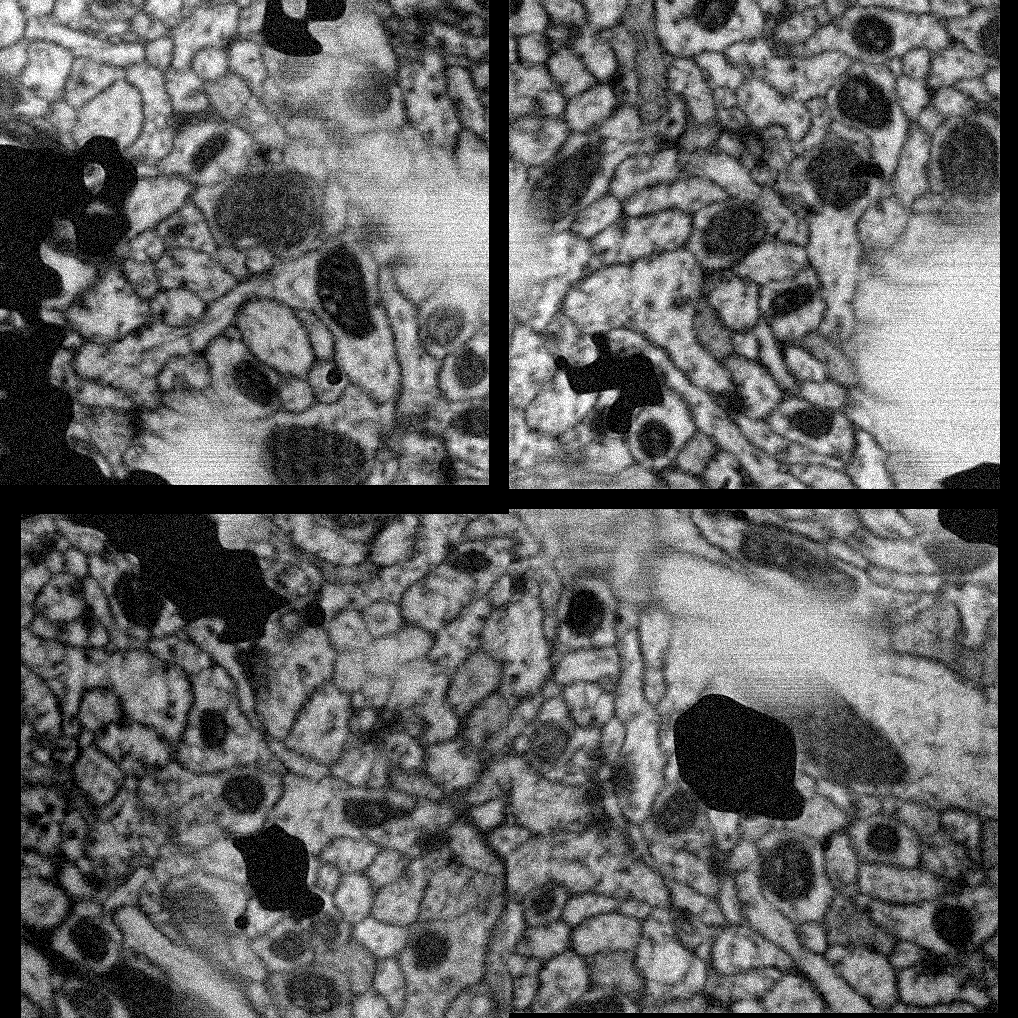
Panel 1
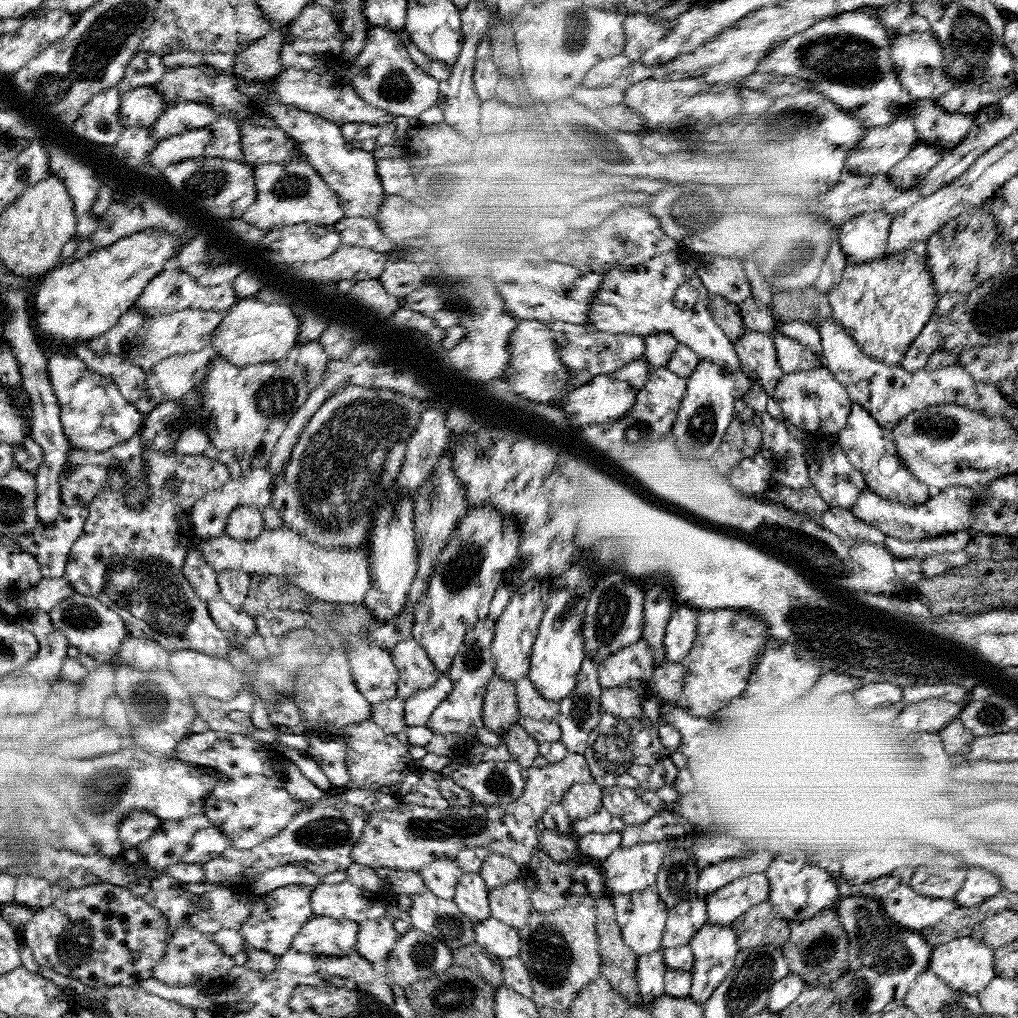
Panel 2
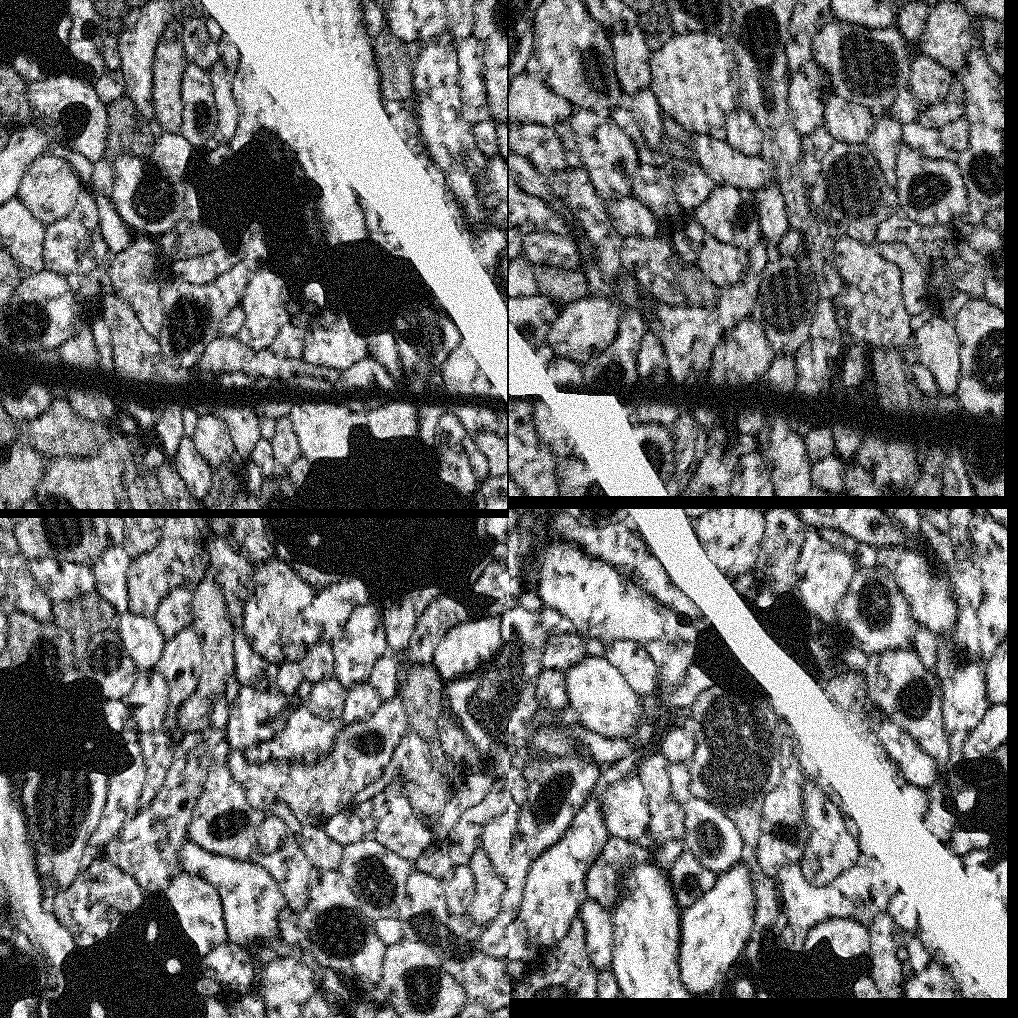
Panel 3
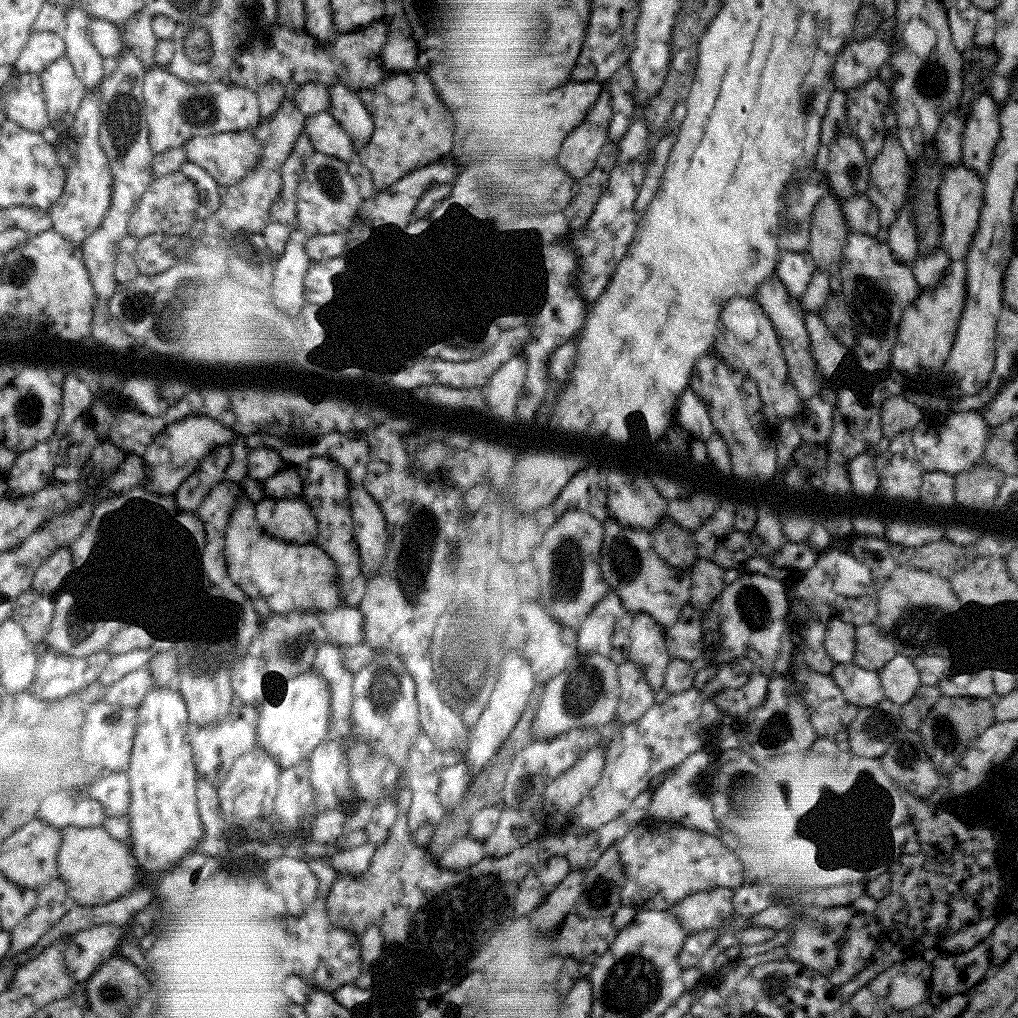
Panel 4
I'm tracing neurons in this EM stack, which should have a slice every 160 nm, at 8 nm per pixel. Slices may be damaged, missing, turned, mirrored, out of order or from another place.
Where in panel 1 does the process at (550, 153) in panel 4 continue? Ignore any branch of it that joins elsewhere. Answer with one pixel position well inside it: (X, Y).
(880, 517)

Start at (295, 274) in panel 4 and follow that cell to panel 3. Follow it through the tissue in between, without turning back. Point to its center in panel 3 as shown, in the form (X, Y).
(774, 222)

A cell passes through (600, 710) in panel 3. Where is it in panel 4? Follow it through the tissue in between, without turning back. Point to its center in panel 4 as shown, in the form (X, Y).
(291, 720)

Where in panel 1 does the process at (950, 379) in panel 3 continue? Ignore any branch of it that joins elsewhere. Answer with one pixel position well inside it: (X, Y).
(718, 73)

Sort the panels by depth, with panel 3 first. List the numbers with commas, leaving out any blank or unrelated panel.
3, 1, 2, 4

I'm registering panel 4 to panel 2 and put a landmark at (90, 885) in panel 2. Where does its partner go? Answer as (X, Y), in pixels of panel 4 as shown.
(720, 1015)

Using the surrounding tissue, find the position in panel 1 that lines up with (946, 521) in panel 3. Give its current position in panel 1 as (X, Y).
(442, 32)

